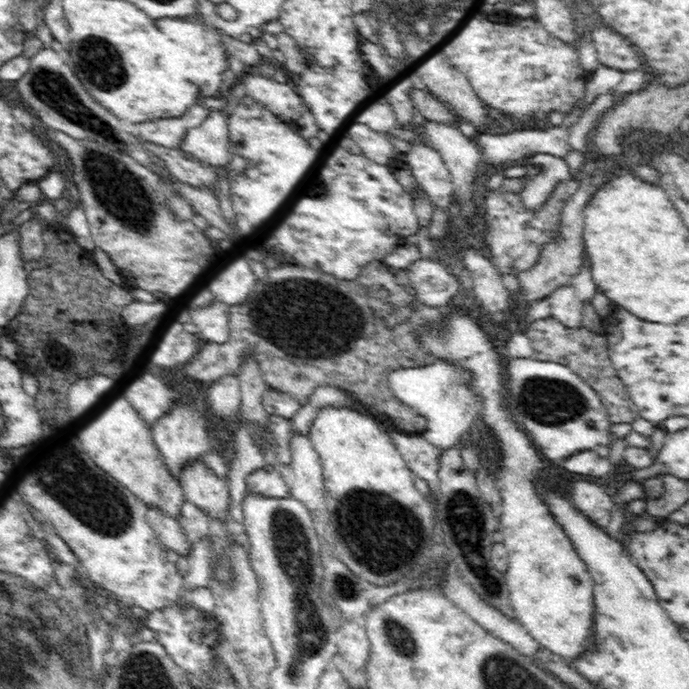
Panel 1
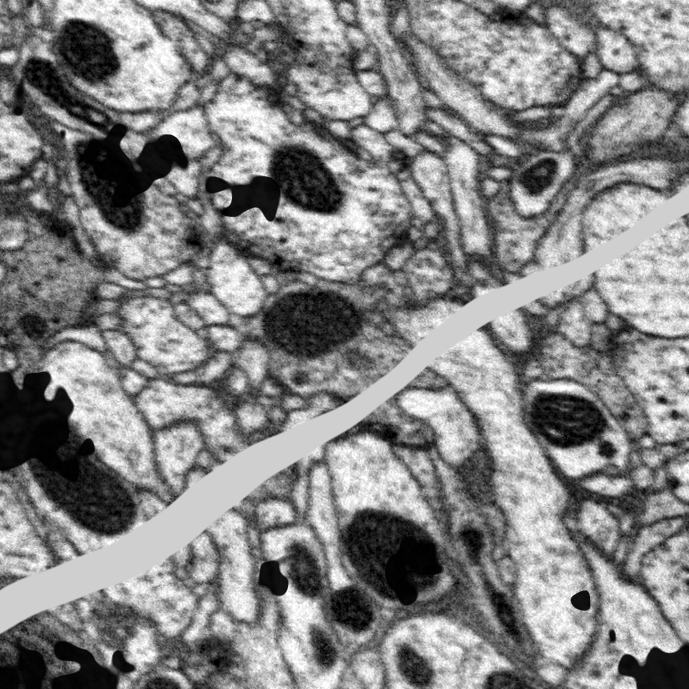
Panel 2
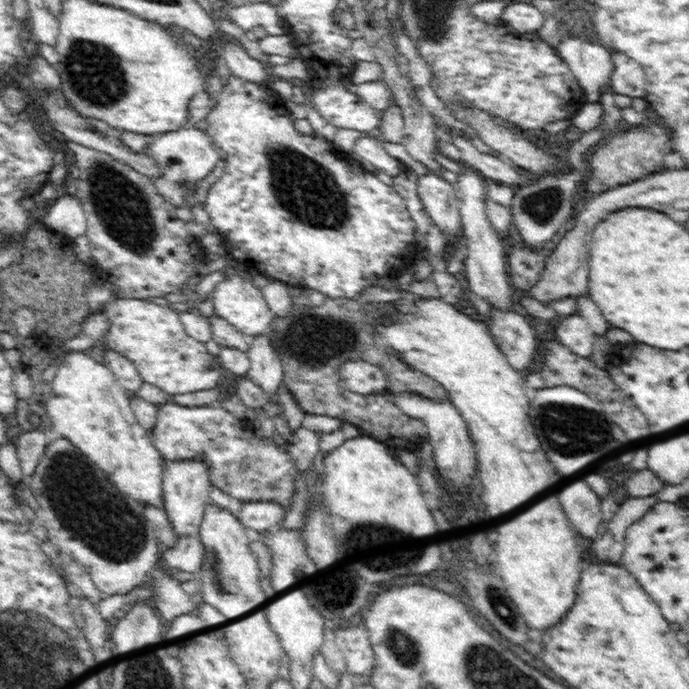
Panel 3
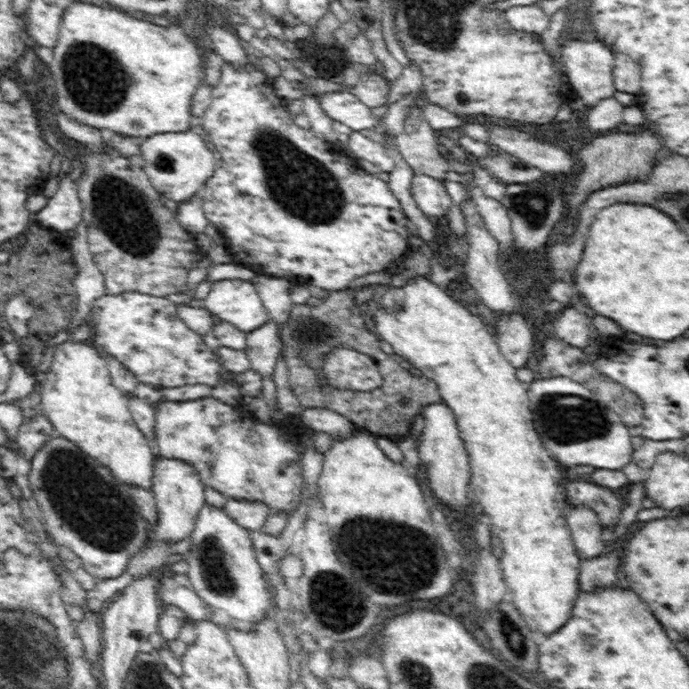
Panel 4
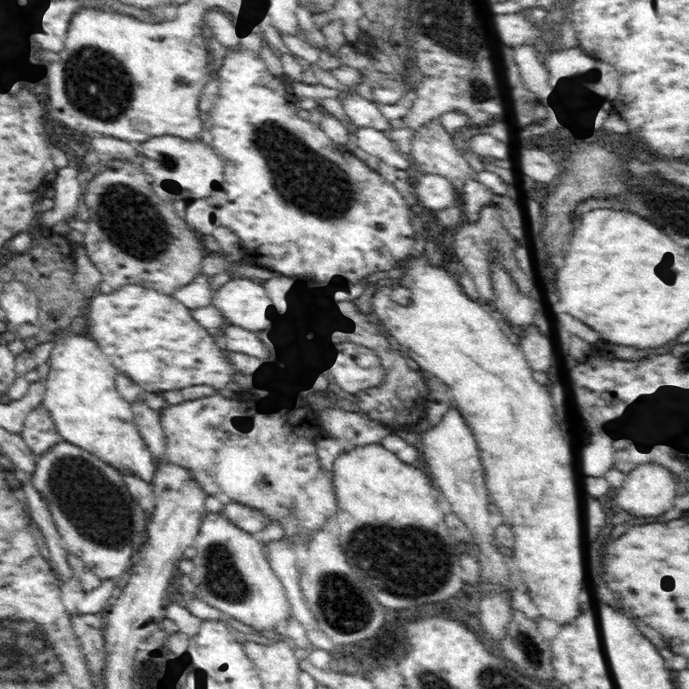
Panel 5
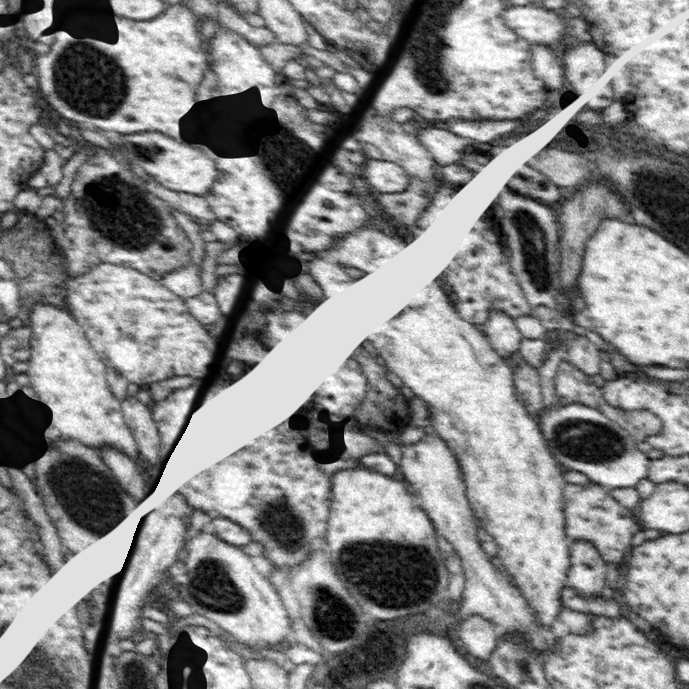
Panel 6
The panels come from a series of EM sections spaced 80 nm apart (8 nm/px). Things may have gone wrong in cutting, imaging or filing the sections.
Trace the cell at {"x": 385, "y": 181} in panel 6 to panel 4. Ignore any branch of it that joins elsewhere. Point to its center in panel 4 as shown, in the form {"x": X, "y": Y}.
{"x": 432, "y": 197}

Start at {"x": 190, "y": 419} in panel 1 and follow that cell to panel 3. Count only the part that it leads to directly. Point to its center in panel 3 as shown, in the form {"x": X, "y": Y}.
{"x": 186, "y": 484}

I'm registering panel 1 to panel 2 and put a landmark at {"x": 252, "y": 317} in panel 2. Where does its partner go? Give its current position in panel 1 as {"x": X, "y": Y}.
{"x": 242, "y": 310}

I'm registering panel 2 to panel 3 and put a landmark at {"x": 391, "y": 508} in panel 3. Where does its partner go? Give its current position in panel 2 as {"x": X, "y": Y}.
{"x": 391, "y": 506}

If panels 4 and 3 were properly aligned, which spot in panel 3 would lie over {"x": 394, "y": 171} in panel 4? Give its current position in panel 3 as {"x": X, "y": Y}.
{"x": 396, "y": 176}

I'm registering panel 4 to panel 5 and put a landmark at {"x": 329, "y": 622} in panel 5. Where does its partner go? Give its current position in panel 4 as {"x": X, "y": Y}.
{"x": 321, "y": 624}

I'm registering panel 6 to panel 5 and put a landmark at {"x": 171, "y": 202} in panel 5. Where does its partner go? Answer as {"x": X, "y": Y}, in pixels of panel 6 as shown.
{"x": 161, "y": 190}

